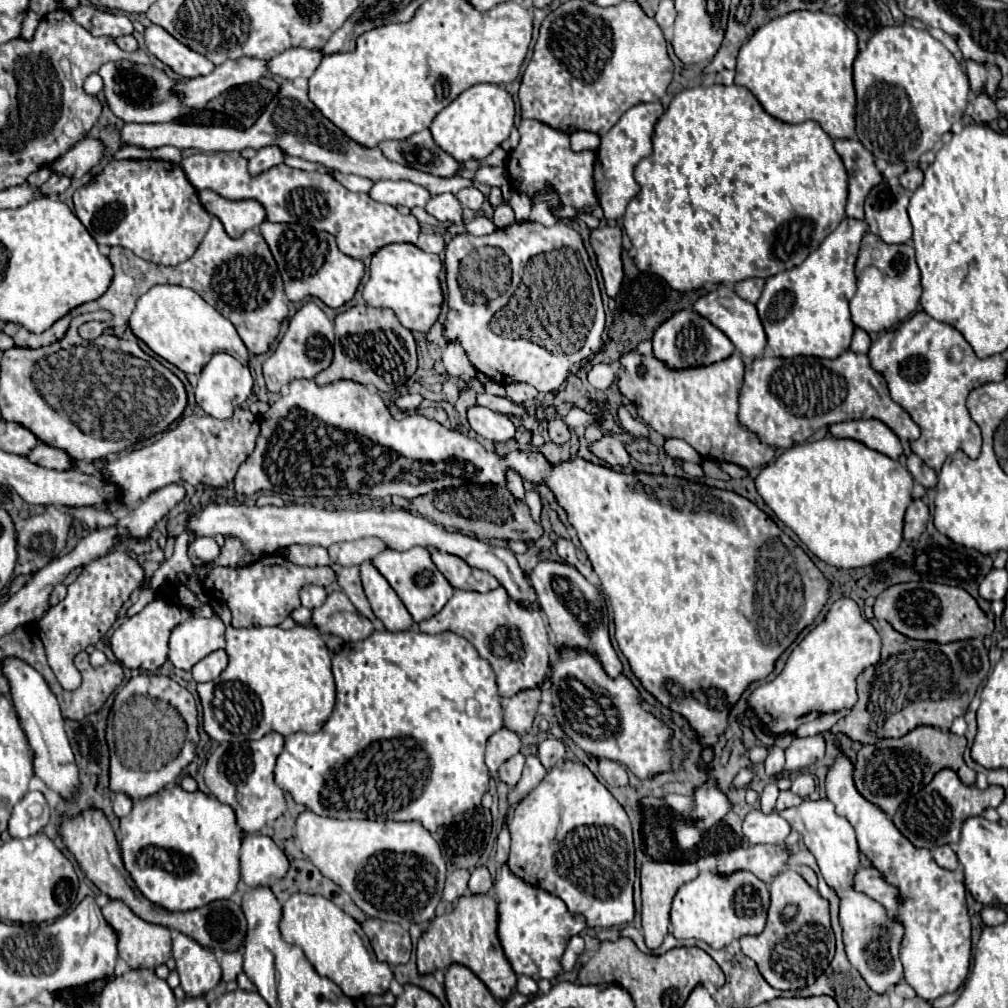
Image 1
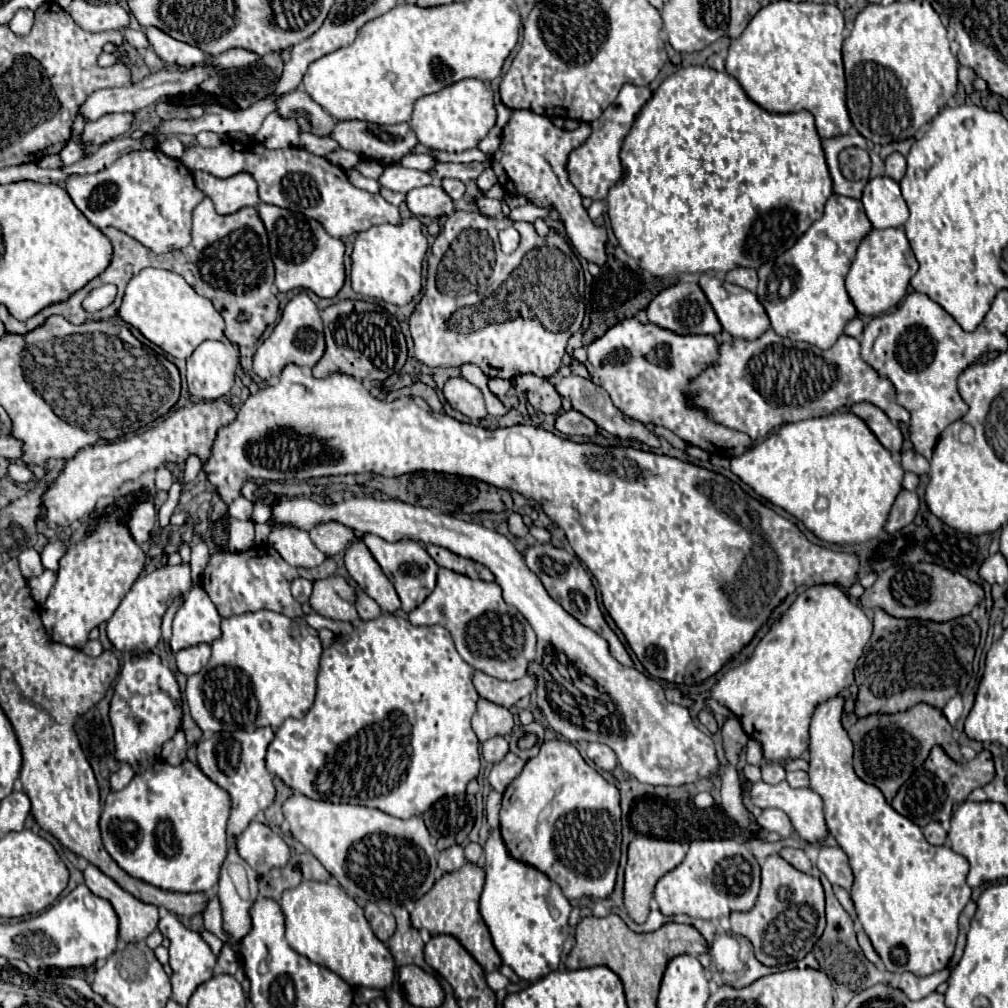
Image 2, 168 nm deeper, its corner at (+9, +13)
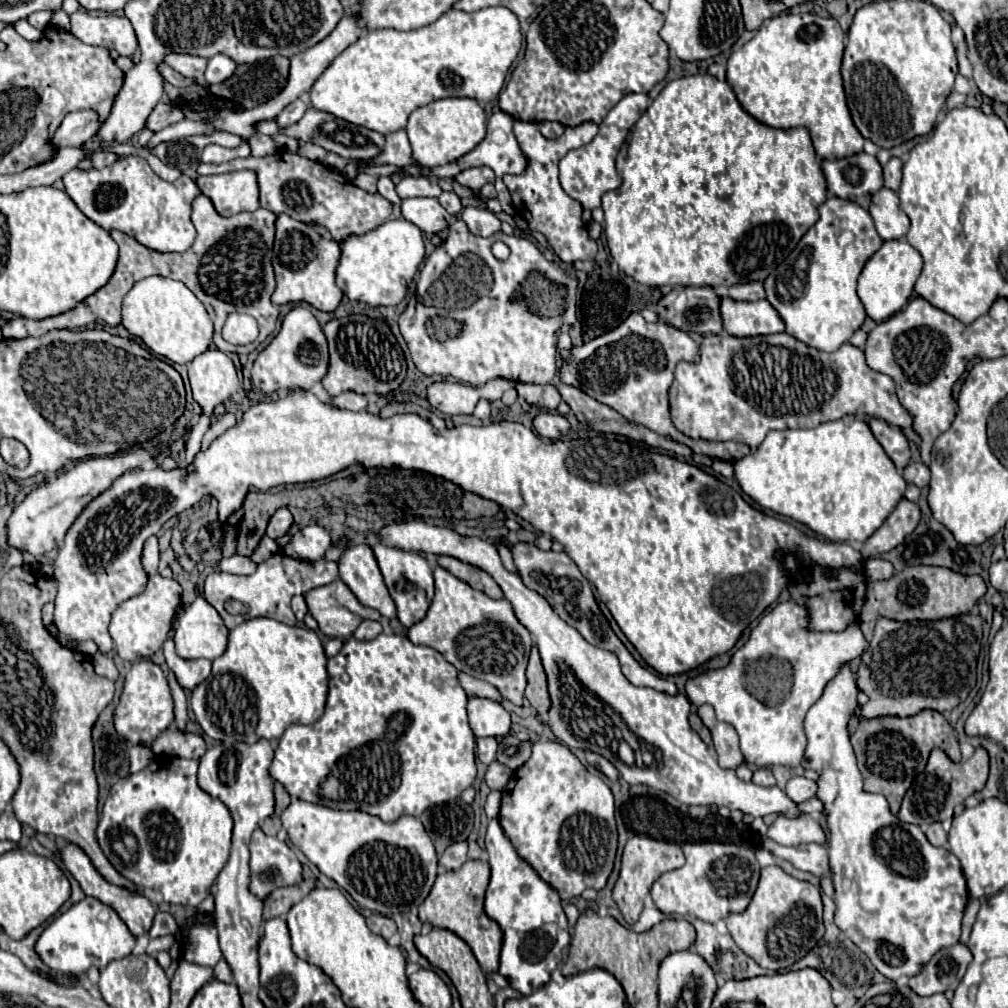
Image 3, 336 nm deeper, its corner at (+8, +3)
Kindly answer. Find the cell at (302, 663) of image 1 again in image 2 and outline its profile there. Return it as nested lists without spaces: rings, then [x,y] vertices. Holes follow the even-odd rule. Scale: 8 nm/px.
[[[259,610],[259,612],[245,612],[243,616],[231,616],[231,618],[223,618],[223,624],[221,624],[221,638],[213,642],[213,656],[207,664],[207,668],[203,668],[203,672],[197,672],[193,674],[189,680],[187,680],[187,704],[189,704],[189,710],[191,710],[191,716],[193,720],[197,722],[197,726],[203,730],[203,732],[221,732],[221,730],[227,730],[227,732],[235,732],[235,728],[239,730],[247,730],[247,732],[253,732],[255,728],[261,728],[261,726],[271,726],[271,728],[279,728],[283,724],[285,718],[303,718],[309,708],[313,706],[313,700],[315,700],[315,690],[317,690],[317,674],[319,674],[319,658],[321,658],[321,642],[319,642],[319,634],[317,630],[313,630],[305,618],[287,618],[283,614],[277,614],[277,612],[271,612],[271,610]]]

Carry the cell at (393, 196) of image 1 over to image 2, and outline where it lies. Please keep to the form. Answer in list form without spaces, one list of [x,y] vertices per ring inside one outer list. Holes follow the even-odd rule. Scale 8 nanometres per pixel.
[[[387,166],[383,176],[379,178],[381,186],[395,190],[395,192],[401,192],[401,194],[407,194],[409,190],[419,188],[419,186],[429,186],[431,182],[433,182],[431,174],[421,172],[421,170],[401,168],[401,166]]]

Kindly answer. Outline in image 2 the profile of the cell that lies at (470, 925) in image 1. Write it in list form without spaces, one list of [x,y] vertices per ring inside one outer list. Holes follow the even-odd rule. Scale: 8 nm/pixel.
[[[465,862],[463,868],[443,874],[433,884],[431,892],[427,892],[427,896],[415,902],[415,910],[411,912],[411,924],[415,928],[427,928],[431,934],[455,936],[473,954],[473,958],[483,966],[485,972],[493,972],[499,968],[501,956],[497,954],[487,924],[479,914],[479,896],[483,890],[483,882],[485,882],[485,872],[473,862]]]

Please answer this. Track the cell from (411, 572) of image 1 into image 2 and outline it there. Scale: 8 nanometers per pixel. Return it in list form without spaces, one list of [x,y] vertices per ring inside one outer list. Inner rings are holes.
[[[363,536],[363,542],[367,544],[369,552],[373,554],[373,558],[379,562],[381,570],[385,572],[385,576],[393,582],[399,600],[401,600],[401,610],[403,612],[411,612],[415,610],[435,588],[435,576],[439,566],[435,564],[435,560],[427,554],[427,550],[415,542],[415,540],[401,540],[401,542],[387,542],[379,536]]]

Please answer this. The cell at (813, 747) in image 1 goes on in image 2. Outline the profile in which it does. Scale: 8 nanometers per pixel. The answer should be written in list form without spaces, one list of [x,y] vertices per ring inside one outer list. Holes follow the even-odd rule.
[[[811,586],[799,594],[793,604],[775,620],[769,632],[755,646],[753,654],[717,680],[717,684],[711,688],[711,696],[739,718],[749,738],[761,744],[763,758],[769,762],[799,758],[809,746],[809,724],[815,706],[845,692],[853,684],[853,670],[863,654],[865,644],[869,642],[871,630],[873,626],[865,612],[853,604],[839,586]]]

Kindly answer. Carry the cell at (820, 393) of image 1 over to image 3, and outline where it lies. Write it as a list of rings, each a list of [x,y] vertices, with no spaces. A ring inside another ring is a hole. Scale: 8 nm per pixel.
[[[786,332],[758,336],[758,338],[732,338],[728,334],[708,334],[700,344],[702,360],[700,364],[680,362],[676,368],[676,378],[670,388],[670,414],[674,426],[692,438],[704,440],[738,440],[748,444],[752,450],[764,442],[770,430],[788,430],[788,428],[814,428],[818,424],[838,420],[842,416],[866,414],[880,420],[886,420],[890,426],[910,428],[912,416],[900,406],[894,390],[894,382],[880,372],[874,372],[864,362],[864,352],[852,344],[842,344],[836,352],[824,354],[820,350],[808,348],[802,342],[796,342]],[[744,356],[742,366],[736,366],[736,360]],[[818,358],[822,370],[818,374]]]

